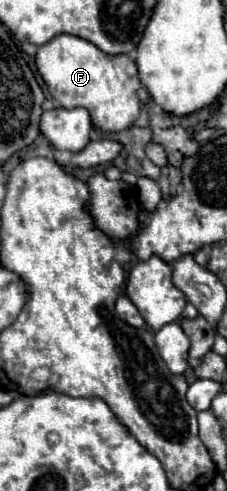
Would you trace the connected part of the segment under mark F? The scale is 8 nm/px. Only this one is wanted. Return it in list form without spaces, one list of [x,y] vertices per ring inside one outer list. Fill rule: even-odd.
[[[60,34],[38,48],[36,68],[48,92],[54,100],[60,102],[62,108],[86,108],[94,126],[106,134],[132,128],[136,118],[140,116],[140,100],[136,92],[142,88],[142,84],[138,80],[136,64],[128,54],[112,56],[84,38]]]

